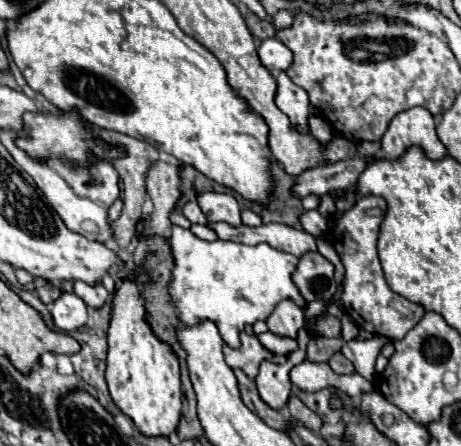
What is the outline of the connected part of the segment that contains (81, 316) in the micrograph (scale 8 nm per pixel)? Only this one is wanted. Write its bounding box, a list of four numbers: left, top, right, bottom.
[50,292,88,332]

